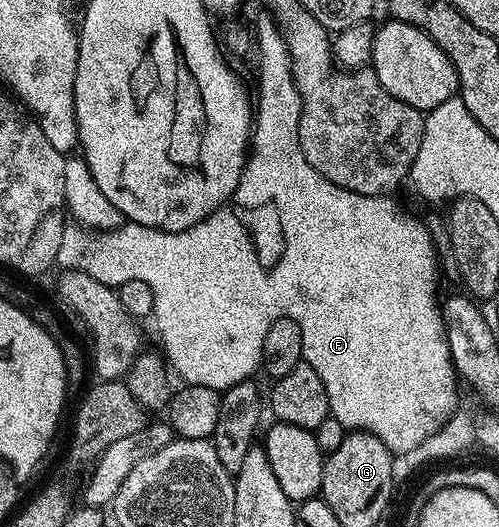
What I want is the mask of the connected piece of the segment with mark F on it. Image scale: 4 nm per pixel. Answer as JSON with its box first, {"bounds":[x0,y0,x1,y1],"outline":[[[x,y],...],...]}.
{"bounds":[57,92,459,454],"outline":[[[257,92],[249,155],[243,167],[241,182],[216,212],[180,232],[166,232],[160,228],[130,222],[123,223],[120,228],[92,230],[71,222],[64,227],[61,234],[57,264],[63,270],[89,274],[89,278],[97,278],[97,282],[105,282],[113,289],[118,289],[119,285],[125,282],[145,282],[149,285],[153,290],[155,303],[153,321],[155,320],[155,328],[159,331],[159,340],[163,343],[162,351],[174,375],[179,375],[184,385],[196,384],[226,390],[232,384],[252,379],[256,375],[254,372],[258,373],[261,368],[263,339],[265,334],[269,334],[269,326],[273,326],[273,322],[277,322],[277,318],[282,316],[293,318],[301,326],[303,360],[311,364],[313,370],[317,370],[317,378],[321,378],[325,386],[325,394],[331,407],[329,414],[337,418],[343,428],[372,432],[377,438],[381,438],[381,442],[385,442],[385,446],[393,454],[409,451],[431,438],[431,428],[435,428],[435,424],[456,415],[455,403],[459,400],[458,394],[455,393],[457,373],[455,365],[451,363],[443,313],[437,300],[435,304],[435,279],[440,279],[441,276],[435,247],[431,235],[427,232],[426,223],[422,219],[414,220],[405,209],[398,208],[390,195],[366,197],[365,194],[342,189],[319,174],[306,161],[299,145],[298,123],[301,114],[302,100],[295,100],[291,92]]]}

